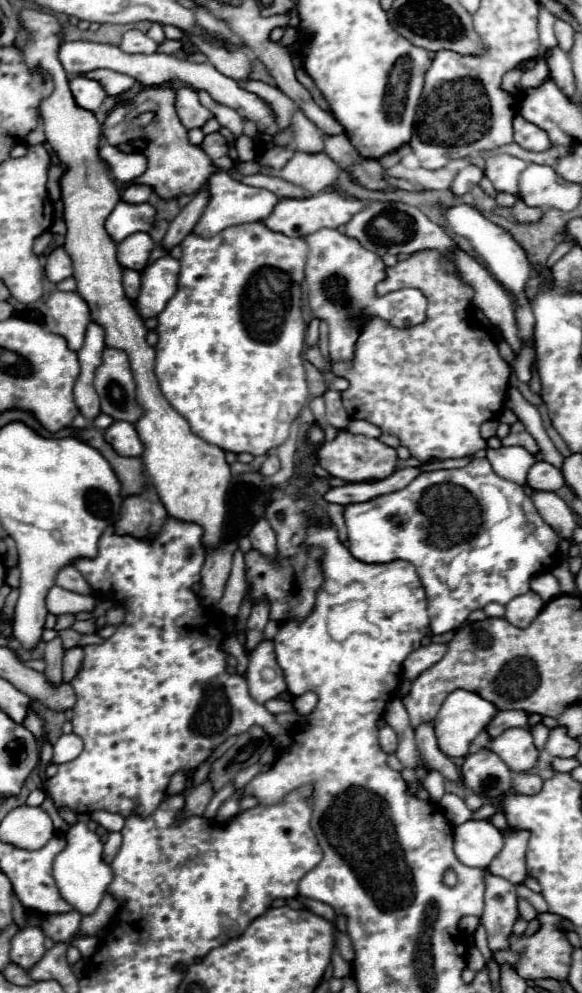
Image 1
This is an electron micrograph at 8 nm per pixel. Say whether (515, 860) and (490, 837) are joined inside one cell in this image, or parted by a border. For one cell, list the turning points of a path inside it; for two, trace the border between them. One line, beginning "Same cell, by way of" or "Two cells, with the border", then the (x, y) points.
Two cells, with the border (488, 870), (491, 861), (497, 856), (497, 853), (501, 851), (504, 845), (504, 837), (502, 831), (500, 829), (497, 829), (489, 820)

